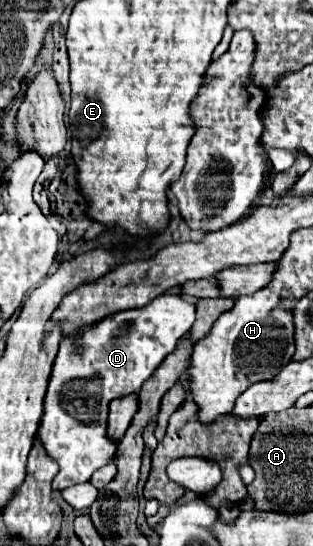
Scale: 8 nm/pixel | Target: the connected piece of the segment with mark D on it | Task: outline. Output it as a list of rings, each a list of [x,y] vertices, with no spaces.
[[[160,295],[152,303],[142,309],[130,309],[114,313],[100,323],[92,325],[92,329],[84,329],[78,339],[60,341],[60,351],[56,363],[52,367],[52,377],[48,385],[48,393],[44,399],[44,415],[38,427],[38,439],[44,443],[46,453],[54,457],[60,465],[58,475],[54,477],[52,489],[62,491],[70,485],[86,483],[92,473],[108,463],[114,463],[118,453],[118,441],[108,437],[108,405],[114,397],[126,393],[138,393],[142,383],[158,369],[168,353],[172,353],[178,345],[178,339],[188,333],[194,323],[196,305],[184,301],[180,295]]]

